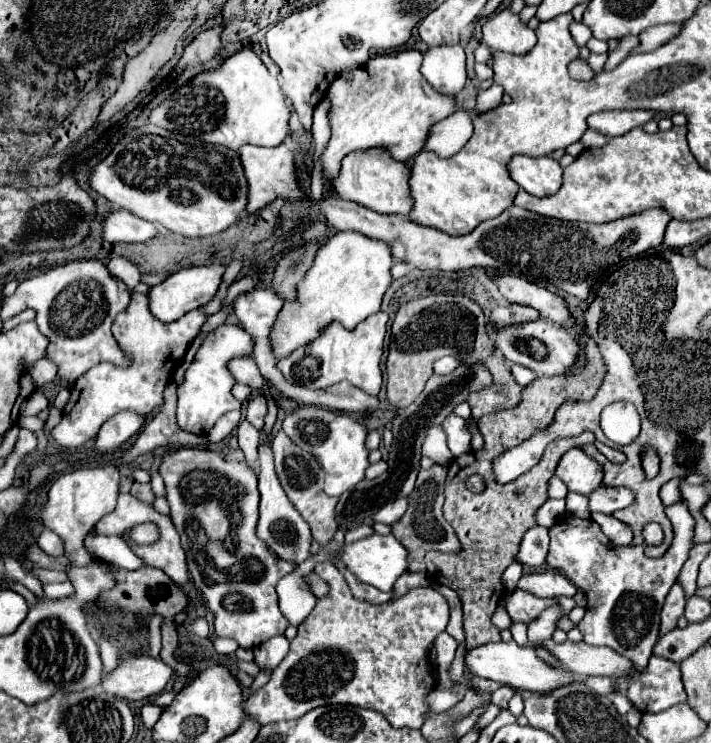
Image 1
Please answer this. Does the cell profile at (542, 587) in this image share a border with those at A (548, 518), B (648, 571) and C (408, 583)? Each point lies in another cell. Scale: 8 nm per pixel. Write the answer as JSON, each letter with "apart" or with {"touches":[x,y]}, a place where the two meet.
{"A":"apart","B":{"touches":[566,577]},"C":"apart"}

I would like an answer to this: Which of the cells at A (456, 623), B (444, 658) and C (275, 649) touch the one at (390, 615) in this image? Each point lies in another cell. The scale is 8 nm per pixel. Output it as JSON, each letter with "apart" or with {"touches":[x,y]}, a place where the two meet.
{"A":{"touches":[447,603]},"B":{"touches":[435,673]},"C":{"touches":[283,658]}}

